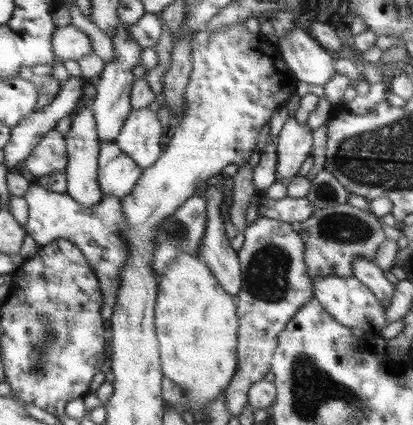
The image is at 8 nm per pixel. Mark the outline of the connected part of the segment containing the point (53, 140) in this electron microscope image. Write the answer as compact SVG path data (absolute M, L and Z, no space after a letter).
M54 129L42 136L32 153L24 159L24 166L34 178L38 178L65 169L67 160L64 134Z

